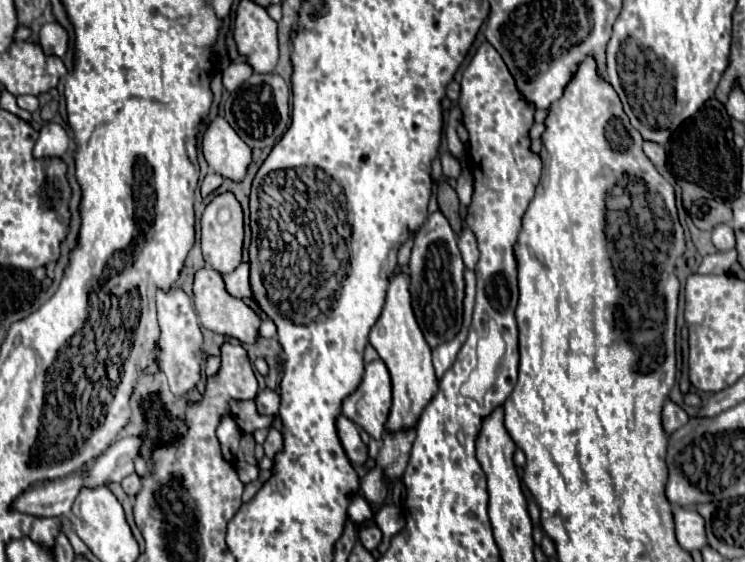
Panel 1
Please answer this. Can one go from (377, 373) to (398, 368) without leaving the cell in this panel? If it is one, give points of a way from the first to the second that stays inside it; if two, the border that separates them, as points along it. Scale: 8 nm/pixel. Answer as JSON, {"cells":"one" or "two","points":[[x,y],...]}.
{"cells":"two","points":[[379,358],[381,358],[381,361],[389,370],[392,385],[392,405],[387,422],[385,423],[384,432]]}

